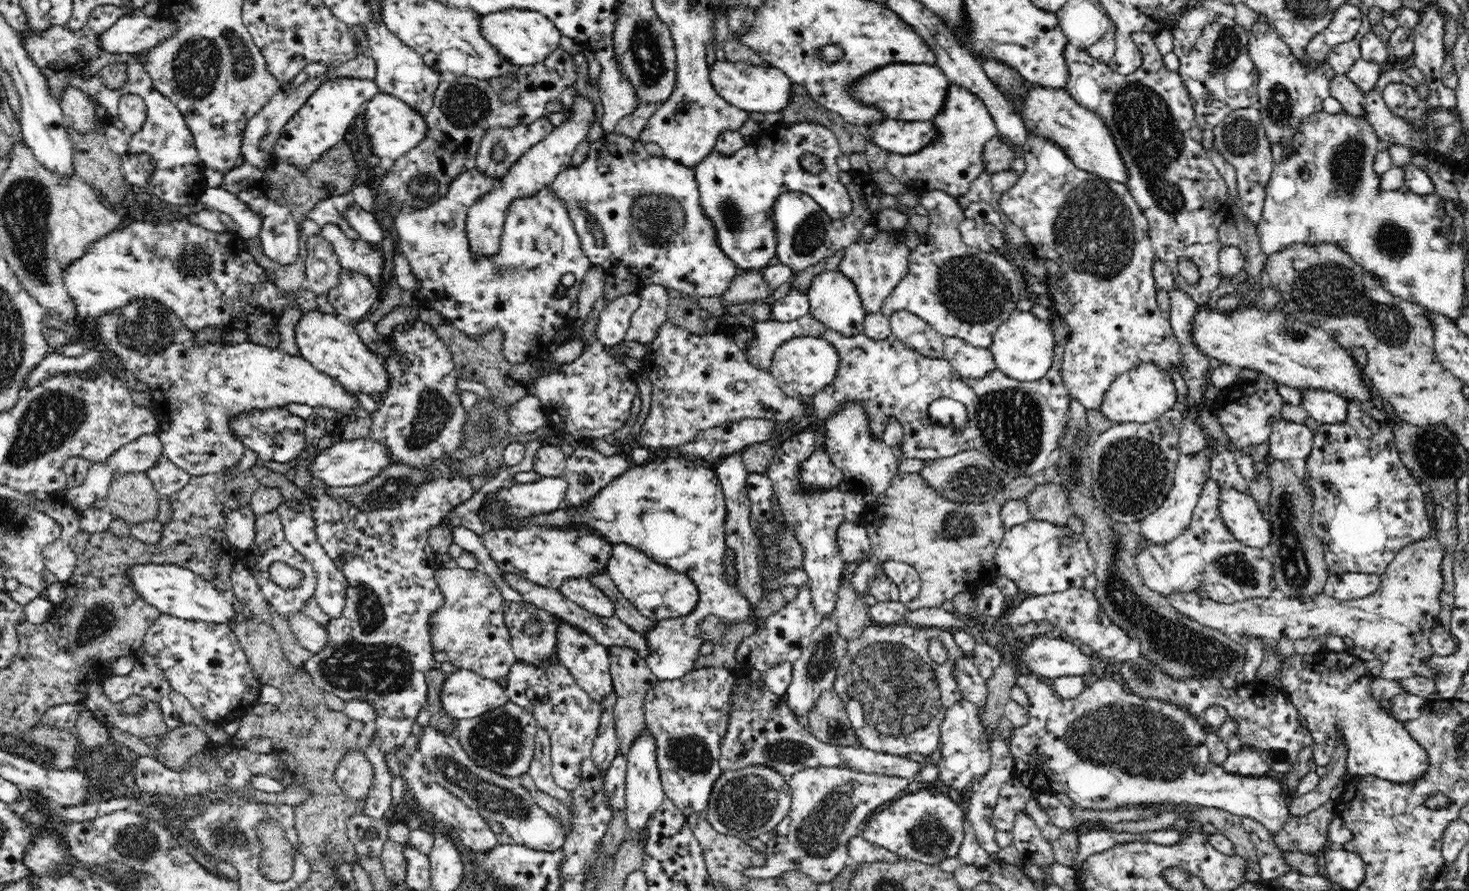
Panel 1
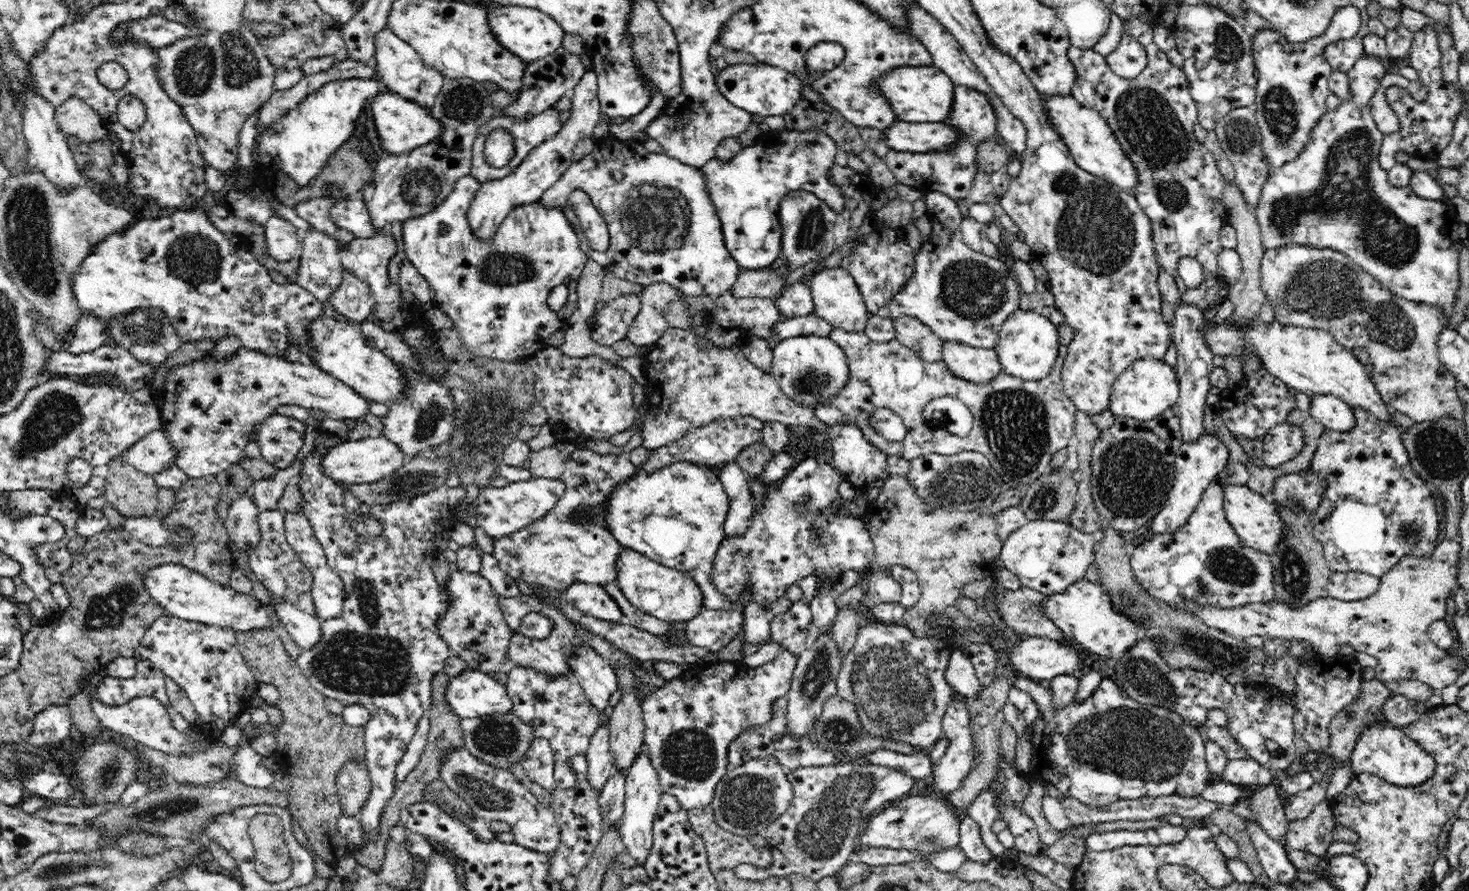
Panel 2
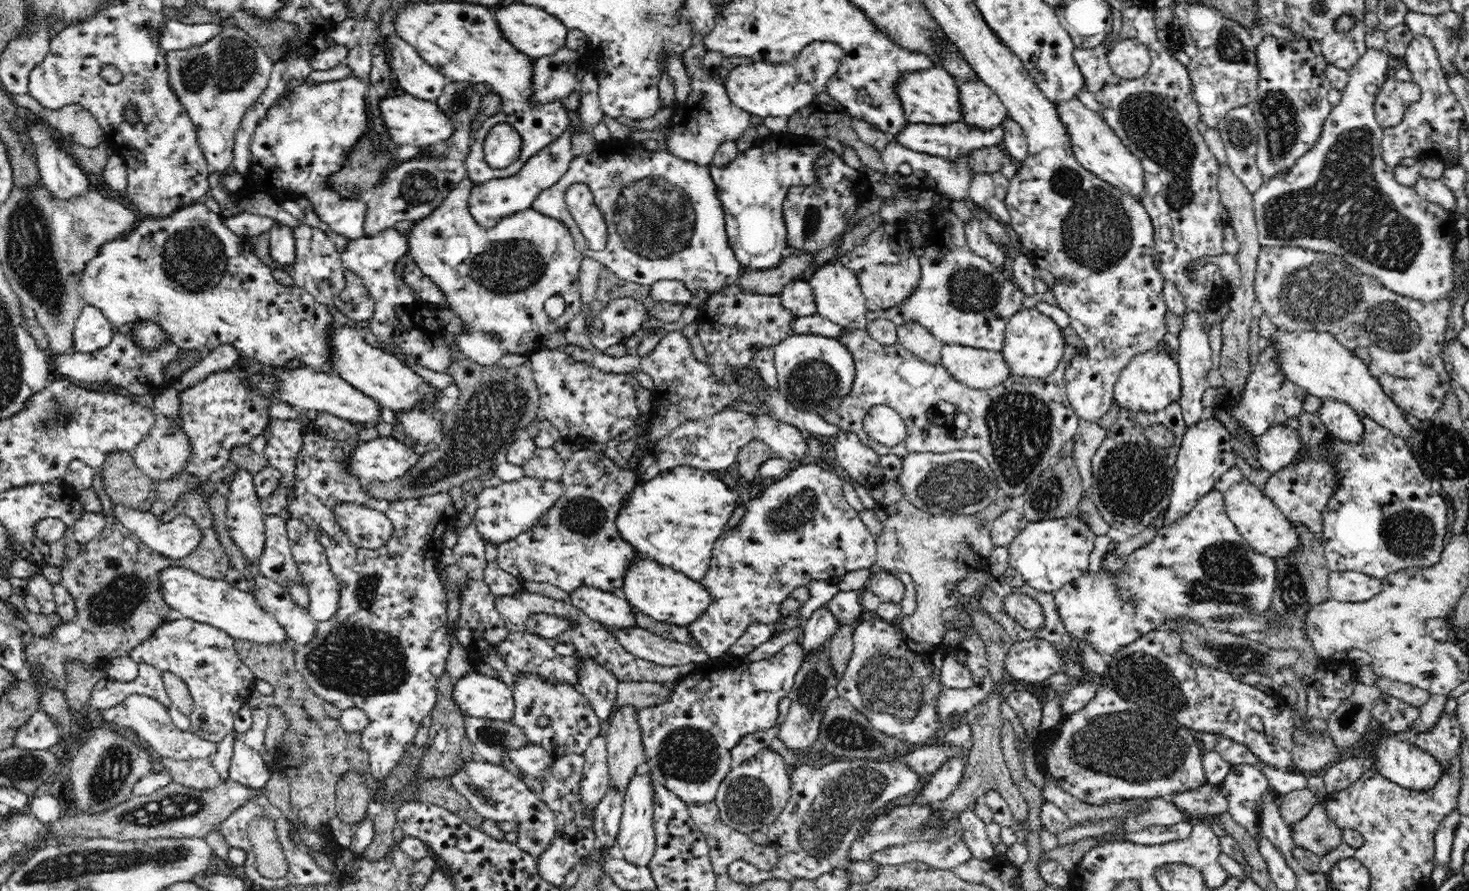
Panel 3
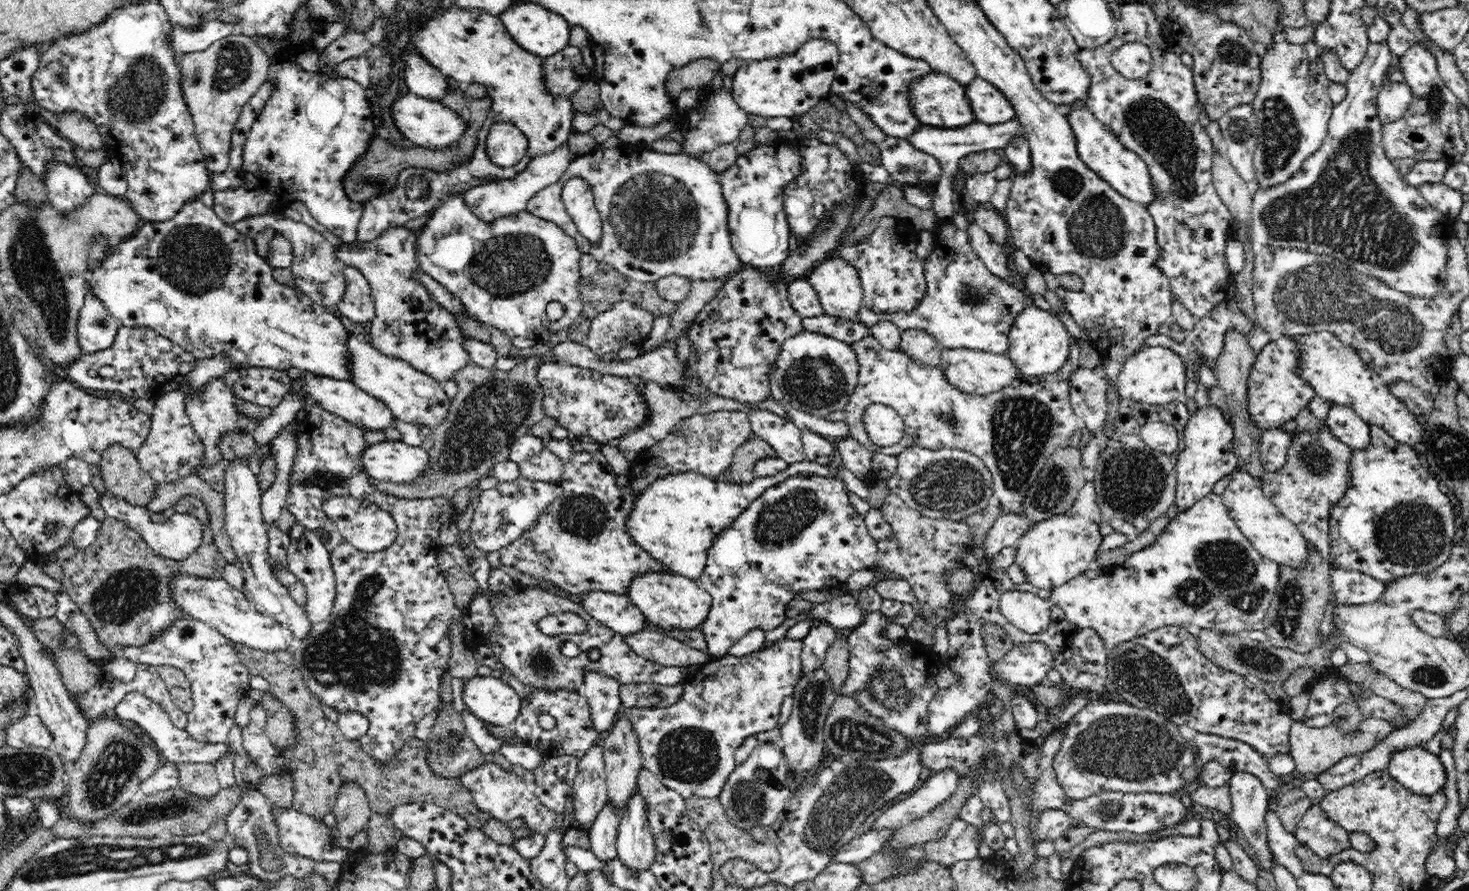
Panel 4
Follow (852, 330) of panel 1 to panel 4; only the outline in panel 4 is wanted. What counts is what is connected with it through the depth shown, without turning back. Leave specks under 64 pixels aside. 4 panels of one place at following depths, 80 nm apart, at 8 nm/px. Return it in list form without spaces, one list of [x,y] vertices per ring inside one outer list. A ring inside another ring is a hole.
[[[837,255],[829,260],[822,261],[808,275],[809,283],[815,288],[823,305],[823,314],[828,316],[843,317],[844,320],[860,322],[860,308],[863,306],[863,288],[856,268]]]

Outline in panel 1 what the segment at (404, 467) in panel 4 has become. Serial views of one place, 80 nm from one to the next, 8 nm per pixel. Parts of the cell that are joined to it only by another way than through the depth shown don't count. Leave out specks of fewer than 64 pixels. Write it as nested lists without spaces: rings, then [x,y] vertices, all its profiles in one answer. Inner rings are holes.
[[[368,436],[349,441],[340,440],[324,449],[312,460],[309,474],[323,480],[329,487],[356,486],[376,478],[380,471],[391,465],[391,454],[384,443]]]

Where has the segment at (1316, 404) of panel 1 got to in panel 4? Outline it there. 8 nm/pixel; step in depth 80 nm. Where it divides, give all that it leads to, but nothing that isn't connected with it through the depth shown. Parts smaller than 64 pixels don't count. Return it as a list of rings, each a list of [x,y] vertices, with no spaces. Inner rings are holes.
[[[1331,403],[1327,418],[1323,421],[1335,437],[1352,449],[1366,450],[1371,446],[1371,429],[1352,407]]]

